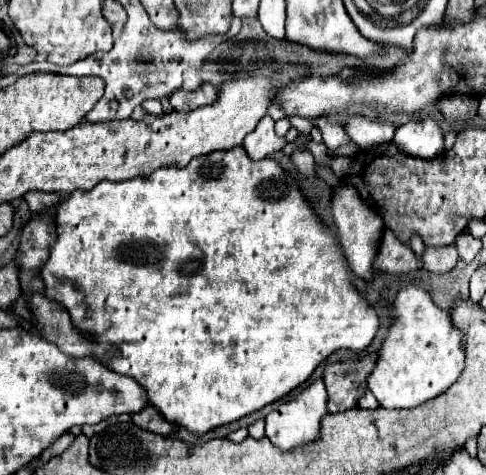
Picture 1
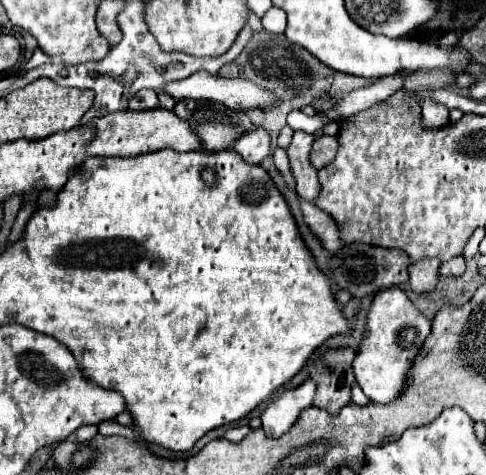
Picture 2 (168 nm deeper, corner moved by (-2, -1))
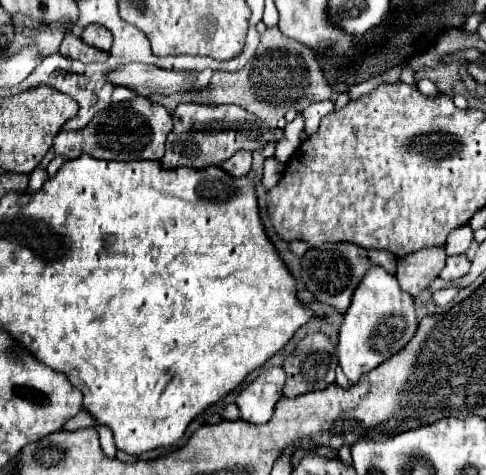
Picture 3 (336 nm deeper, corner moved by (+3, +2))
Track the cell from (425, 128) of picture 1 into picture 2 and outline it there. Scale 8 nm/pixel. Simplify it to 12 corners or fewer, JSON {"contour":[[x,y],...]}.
{"contour":[[426,102],[422,106],[422,126],[430,130],[448,124],[448,108]]}

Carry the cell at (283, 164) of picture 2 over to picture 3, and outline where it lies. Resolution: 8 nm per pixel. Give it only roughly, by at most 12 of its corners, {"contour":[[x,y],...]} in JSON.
{"contour":[[273,157],[265,161],[263,187],[271,189],[281,179],[283,165]]}

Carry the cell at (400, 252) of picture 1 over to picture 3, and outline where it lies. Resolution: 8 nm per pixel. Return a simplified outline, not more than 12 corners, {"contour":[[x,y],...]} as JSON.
{"contour":[[323,243],[301,259],[315,301],[345,313],[371,265],[395,273],[395,255]]}

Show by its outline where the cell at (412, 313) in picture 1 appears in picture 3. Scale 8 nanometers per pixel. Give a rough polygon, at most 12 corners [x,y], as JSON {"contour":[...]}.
{"contour":[[379,265],[357,285],[335,353],[351,383],[401,351],[413,297]]}

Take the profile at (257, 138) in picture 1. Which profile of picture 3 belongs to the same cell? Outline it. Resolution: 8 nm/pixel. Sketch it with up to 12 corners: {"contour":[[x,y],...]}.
{"contour":[[235,153],[221,169],[231,177],[243,177],[251,169],[251,153]]}

